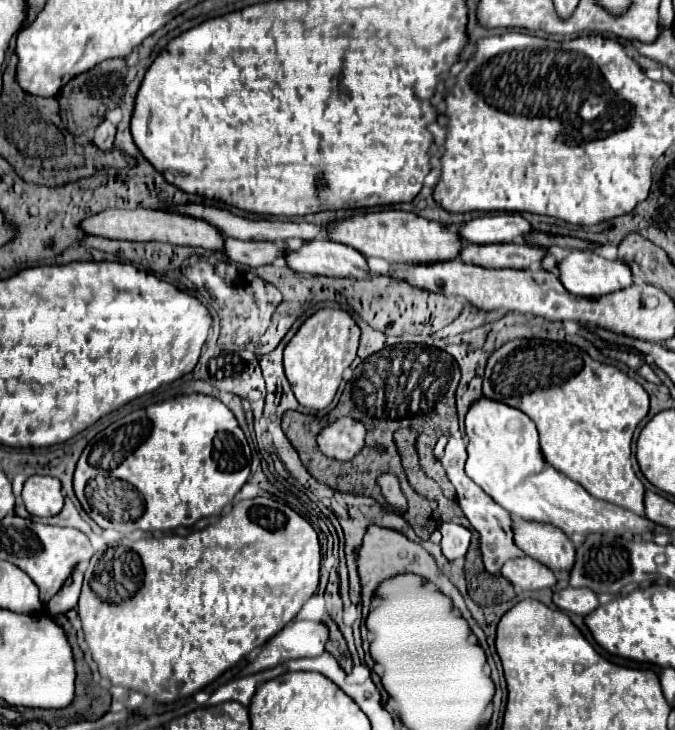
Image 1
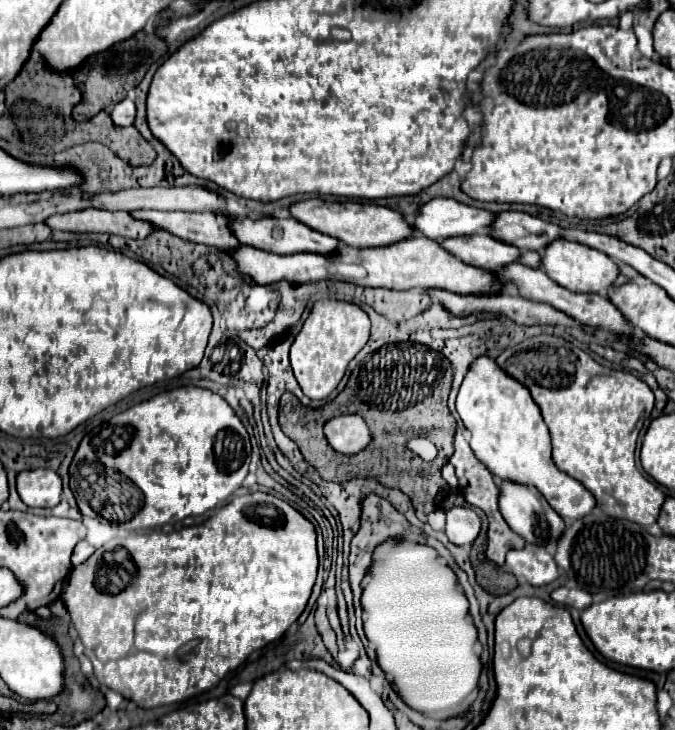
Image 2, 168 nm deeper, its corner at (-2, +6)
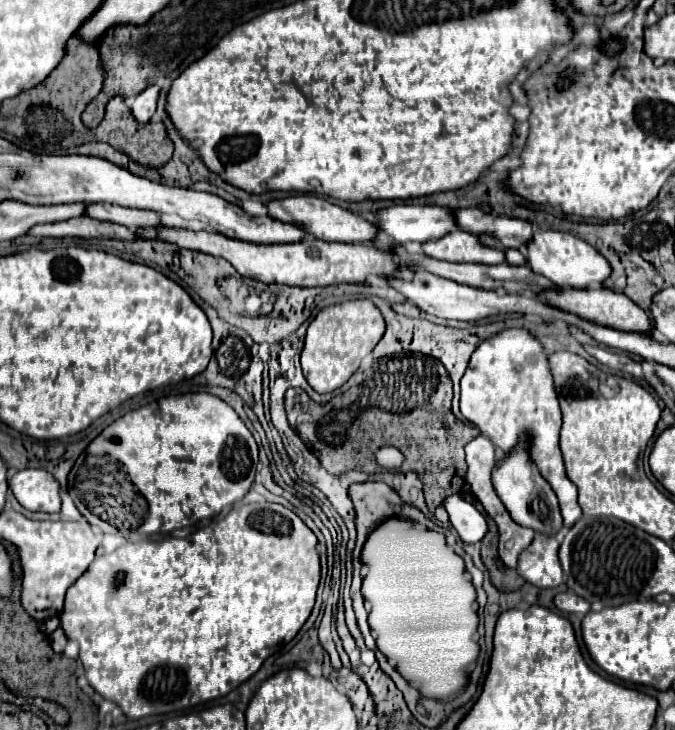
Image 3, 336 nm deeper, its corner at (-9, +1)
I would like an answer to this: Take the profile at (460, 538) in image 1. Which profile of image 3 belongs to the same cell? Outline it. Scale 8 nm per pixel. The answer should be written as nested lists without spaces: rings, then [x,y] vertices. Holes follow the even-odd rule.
[[[450,495],[444,501],[444,507],[450,515],[452,527],[458,531],[460,539],[464,543],[478,543],[488,531],[488,523],[484,515],[468,501],[464,501],[460,495]]]

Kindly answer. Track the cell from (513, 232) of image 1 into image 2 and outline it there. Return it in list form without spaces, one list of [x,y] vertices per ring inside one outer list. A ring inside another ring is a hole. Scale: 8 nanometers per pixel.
[[[433,198],[423,204],[413,220],[413,228],[423,236],[437,240],[437,238],[451,238],[463,234],[479,234],[485,232],[495,214],[465,206],[453,198]]]

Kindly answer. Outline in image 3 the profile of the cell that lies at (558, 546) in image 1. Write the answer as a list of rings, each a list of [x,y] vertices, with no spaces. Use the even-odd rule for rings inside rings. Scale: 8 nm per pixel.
[[[514,449],[504,457],[502,465],[496,465],[492,473],[492,483],[496,481],[496,493],[512,519],[528,529],[534,529],[536,533],[544,533],[550,537],[558,537],[562,531],[562,515],[558,509],[556,495],[552,493],[550,485],[536,473],[532,461],[528,461],[528,453],[524,449]]]

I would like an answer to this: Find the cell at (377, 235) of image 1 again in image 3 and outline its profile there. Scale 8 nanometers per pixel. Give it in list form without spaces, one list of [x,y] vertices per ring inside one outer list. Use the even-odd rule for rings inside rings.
[[[296,195],[296,197],[284,197],[278,201],[268,203],[268,211],[272,219],[300,225],[304,231],[312,233],[316,239],[322,241],[340,241],[340,243],[372,243],[378,237],[378,225],[366,221],[364,217],[346,211],[338,205],[328,203],[322,197],[316,195]]]

